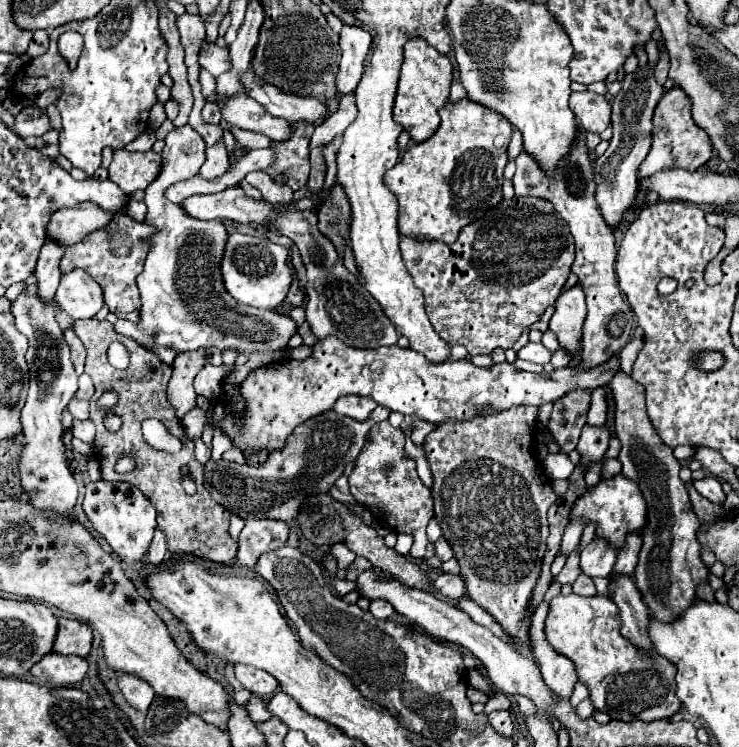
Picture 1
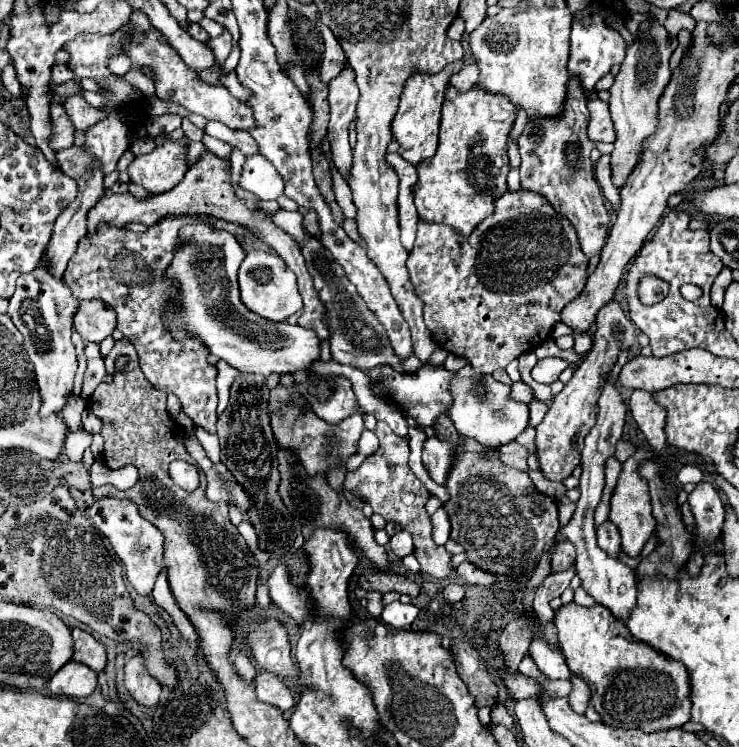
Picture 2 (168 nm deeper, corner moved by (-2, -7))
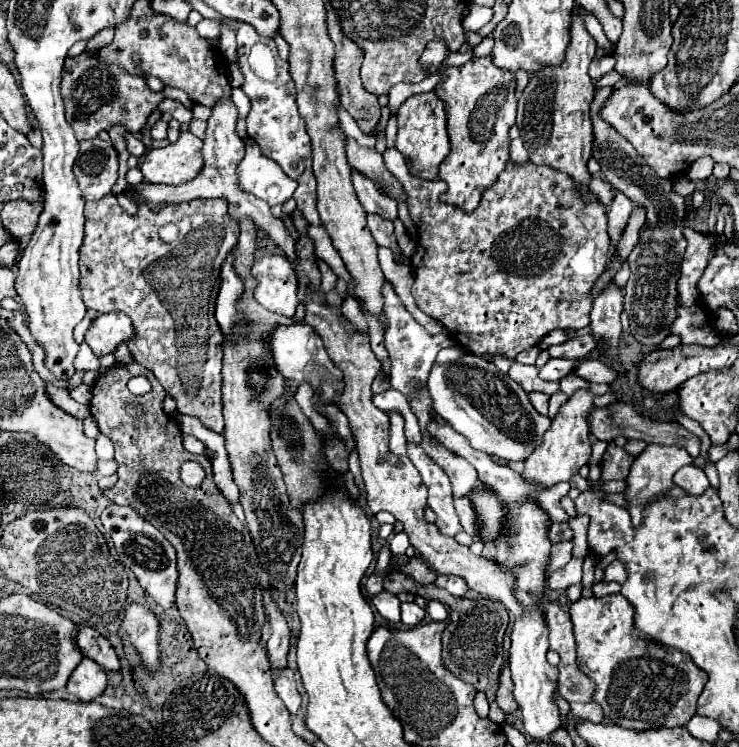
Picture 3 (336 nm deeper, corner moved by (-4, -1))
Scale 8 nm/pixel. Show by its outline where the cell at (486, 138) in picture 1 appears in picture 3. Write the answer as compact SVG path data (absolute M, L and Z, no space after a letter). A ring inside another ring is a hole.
M483 57L467 61L461 67L445 69L435 91L445 101L451 141L451 153L439 165L439 179L447 183L441 201L471 213L477 209L483 191L497 181L509 161L509 129L515 125L517 113L515 77L507 69L495 67L489 57Z

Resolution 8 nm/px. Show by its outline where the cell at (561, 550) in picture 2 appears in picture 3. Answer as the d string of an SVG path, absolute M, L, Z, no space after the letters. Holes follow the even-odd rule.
M553 523L549 529L549 539L551 543L561 543L561 541L571 541L573 539L573 531L567 523Z

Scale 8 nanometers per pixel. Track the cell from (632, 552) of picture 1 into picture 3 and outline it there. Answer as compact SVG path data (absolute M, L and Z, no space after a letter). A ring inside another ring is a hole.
M647 445L645 451L635 457L635 461L631 465L631 471L629 471L627 479L625 479L627 487L623 491L625 501L627 501L625 509L629 511L635 529L643 523L643 511L645 511L645 507L651 501L661 499L673 487L673 475L677 473L677 469L681 469L683 465L689 465L689 463L693 463L691 455L685 449L675 447L675 445L669 445L669 447L667 445Z

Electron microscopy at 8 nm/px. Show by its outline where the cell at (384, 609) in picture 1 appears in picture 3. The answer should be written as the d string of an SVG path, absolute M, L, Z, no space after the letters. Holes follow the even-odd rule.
M401 603L401 623L415 627L421 623L423 617L425 617L425 613L417 603Z

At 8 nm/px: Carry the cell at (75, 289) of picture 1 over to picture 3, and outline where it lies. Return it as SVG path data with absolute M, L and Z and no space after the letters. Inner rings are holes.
M109 311L109 313L99 313L93 319L91 327L85 333L85 341L95 355L103 355L103 353L113 353L115 345L127 341L131 333L133 333L131 319L125 313Z

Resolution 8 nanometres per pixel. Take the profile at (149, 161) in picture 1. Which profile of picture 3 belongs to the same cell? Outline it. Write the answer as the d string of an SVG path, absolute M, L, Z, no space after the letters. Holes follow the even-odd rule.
M181 131L179 139L167 147L151 149L141 165L141 173L149 183L183 185L201 171L201 145L191 131Z

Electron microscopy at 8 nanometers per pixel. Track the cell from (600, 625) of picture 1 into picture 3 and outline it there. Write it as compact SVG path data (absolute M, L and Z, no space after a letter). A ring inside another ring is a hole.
M621 593L607 595L601 599L581 597L579 601L571 603L569 613L571 613L573 633L577 641L577 665L581 671L589 675L589 679L595 681L597 689L595 689L593 701L597 701L603 707L607 721L635 731L647 731L657 727L677 727L677 725L689 723L689 719L695 713L697 699L707 681L707 673L699 669L691 661L691 657L687 657L681 651L667 649L651 639L637 637L637 629L633 627L633 607Z

